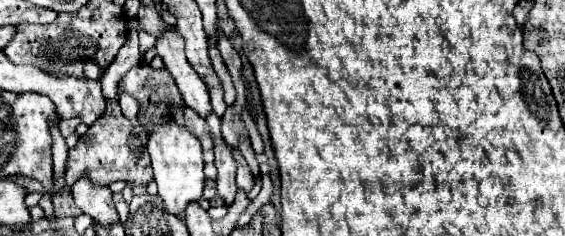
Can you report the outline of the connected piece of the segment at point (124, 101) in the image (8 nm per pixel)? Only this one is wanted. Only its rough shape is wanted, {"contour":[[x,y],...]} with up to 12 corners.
{"contour":[[121,94],[121,110],[131,118],[133,130],[139,132],[137,104],[129,94]]}

